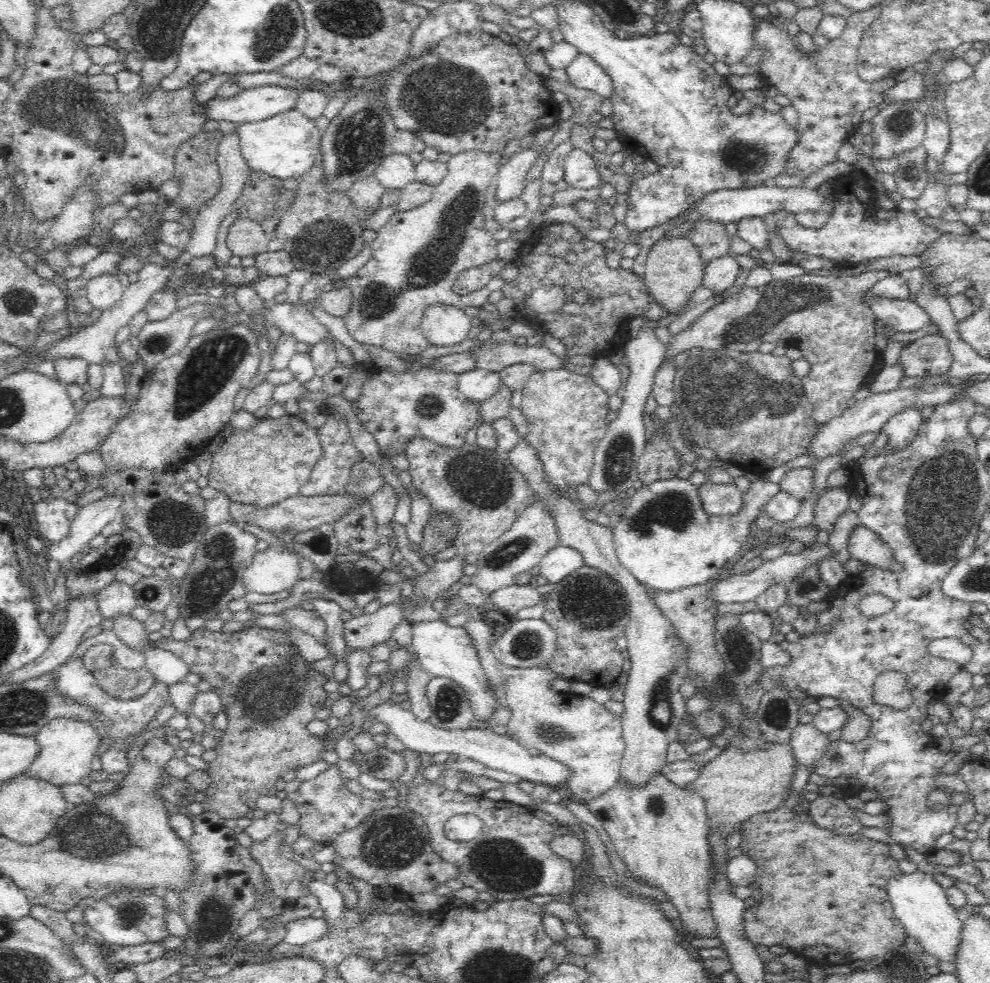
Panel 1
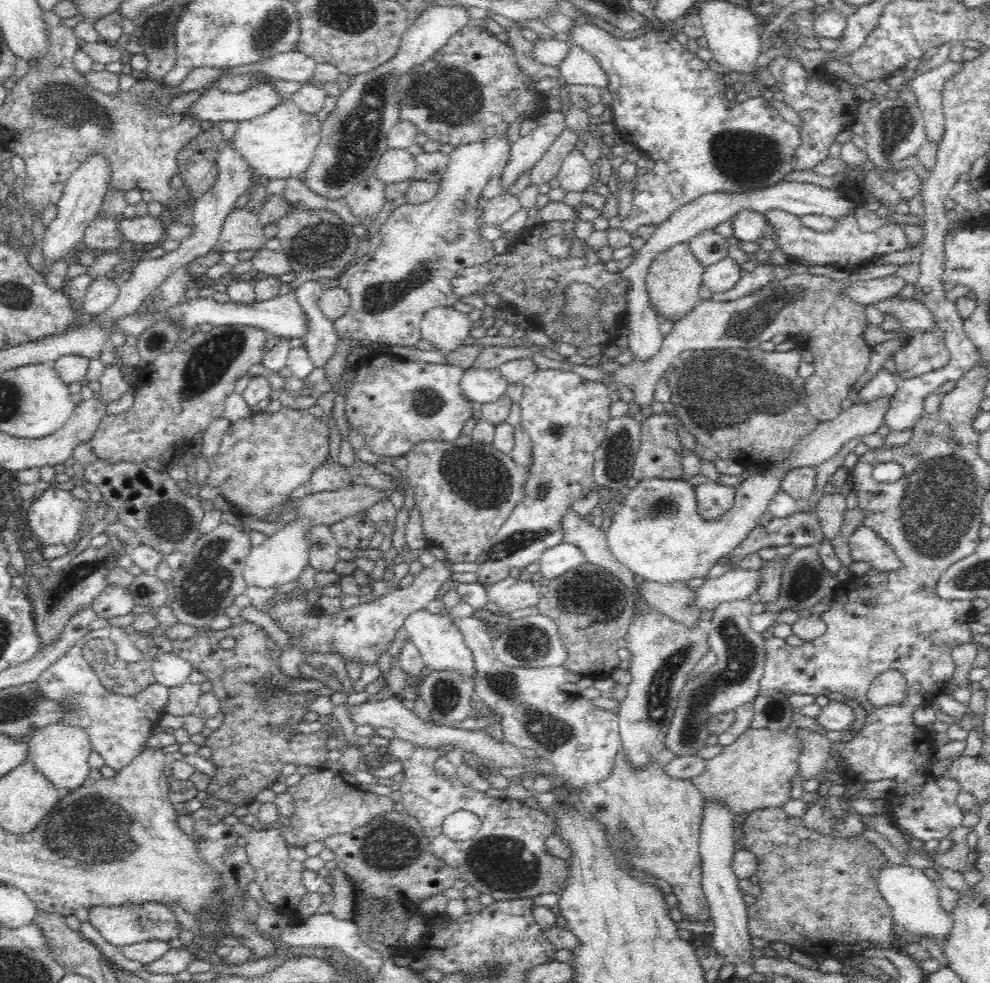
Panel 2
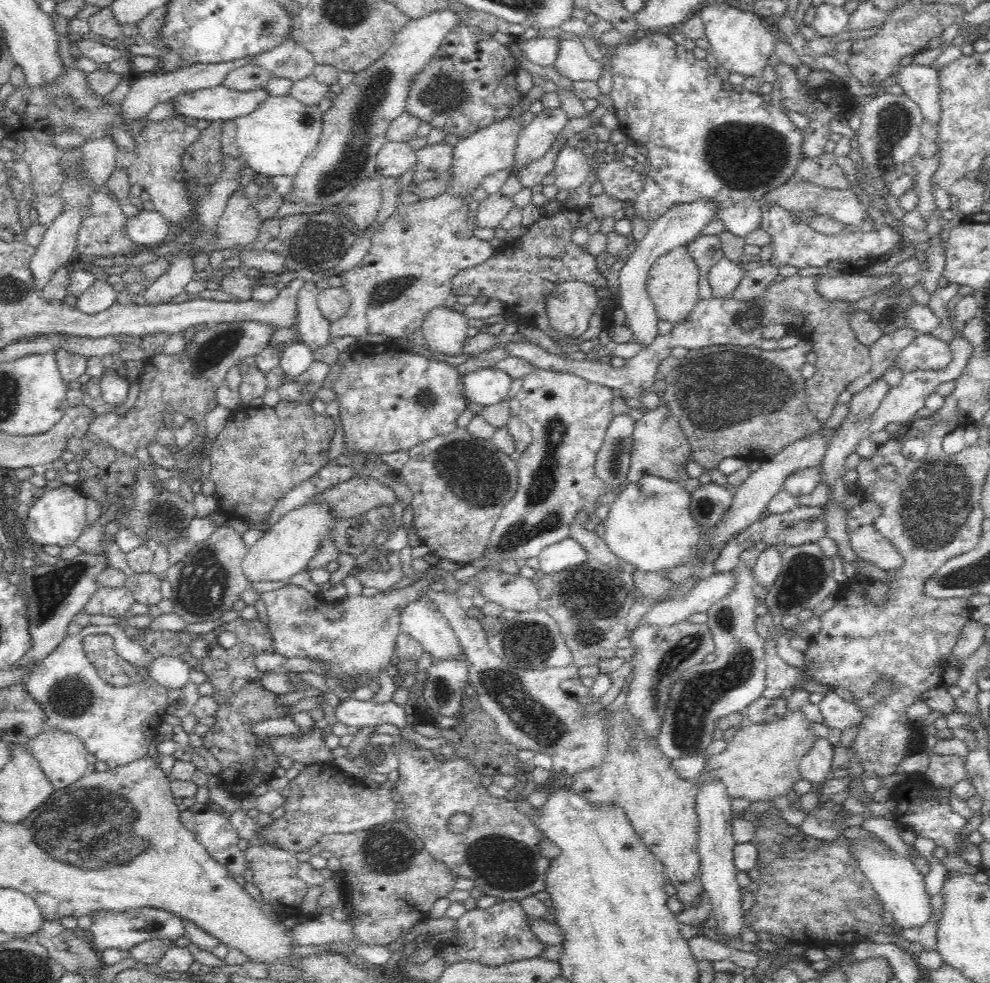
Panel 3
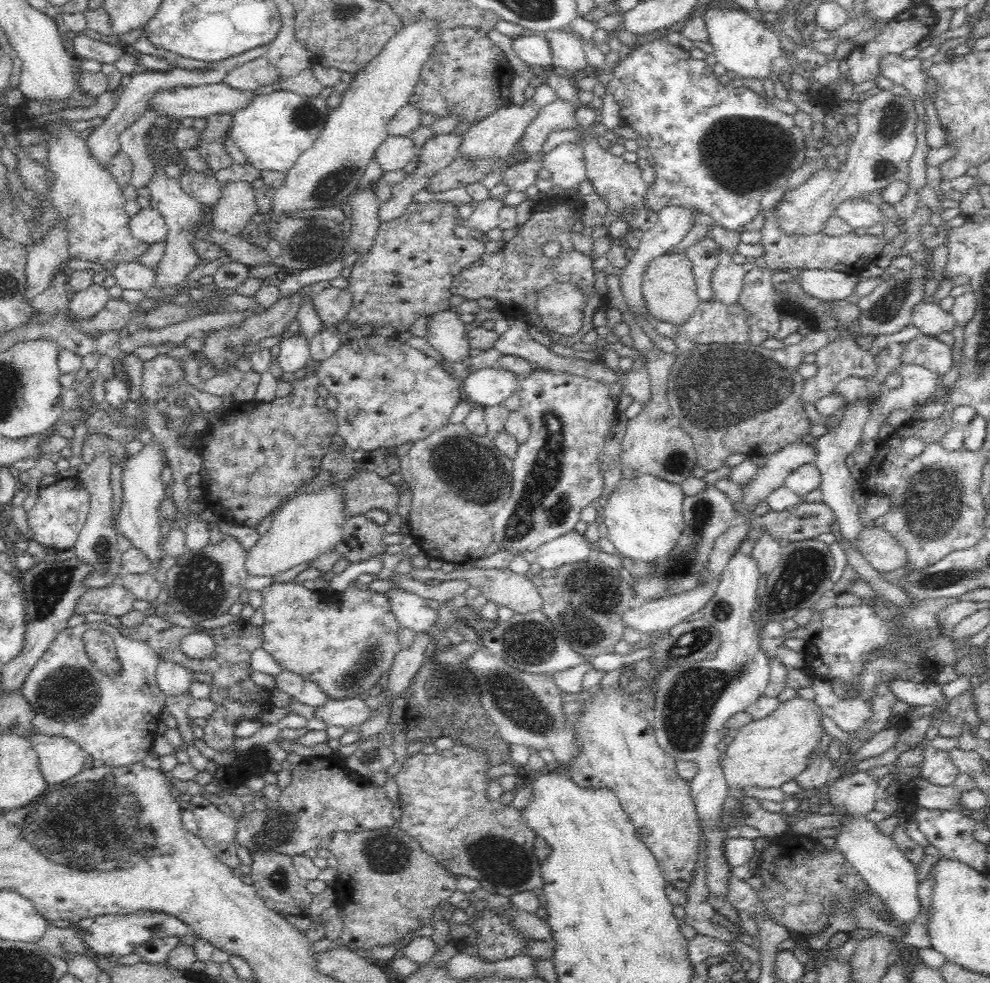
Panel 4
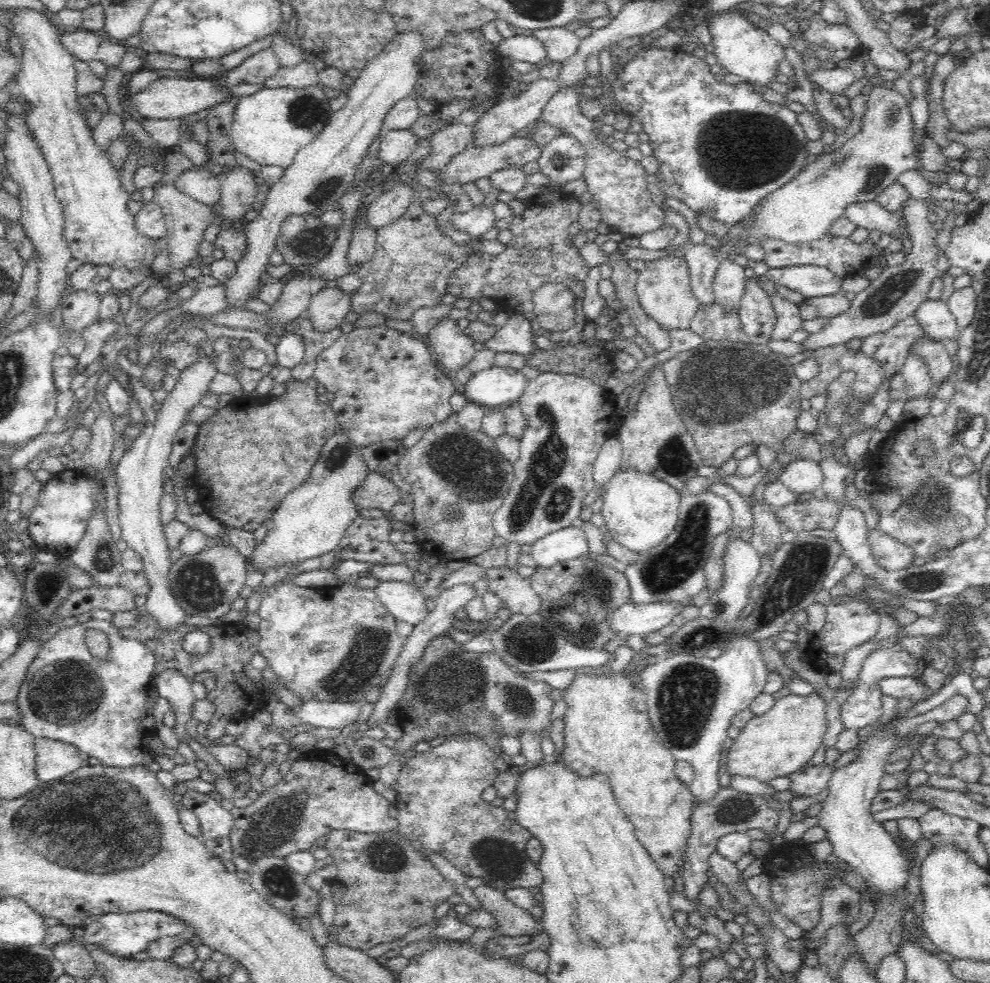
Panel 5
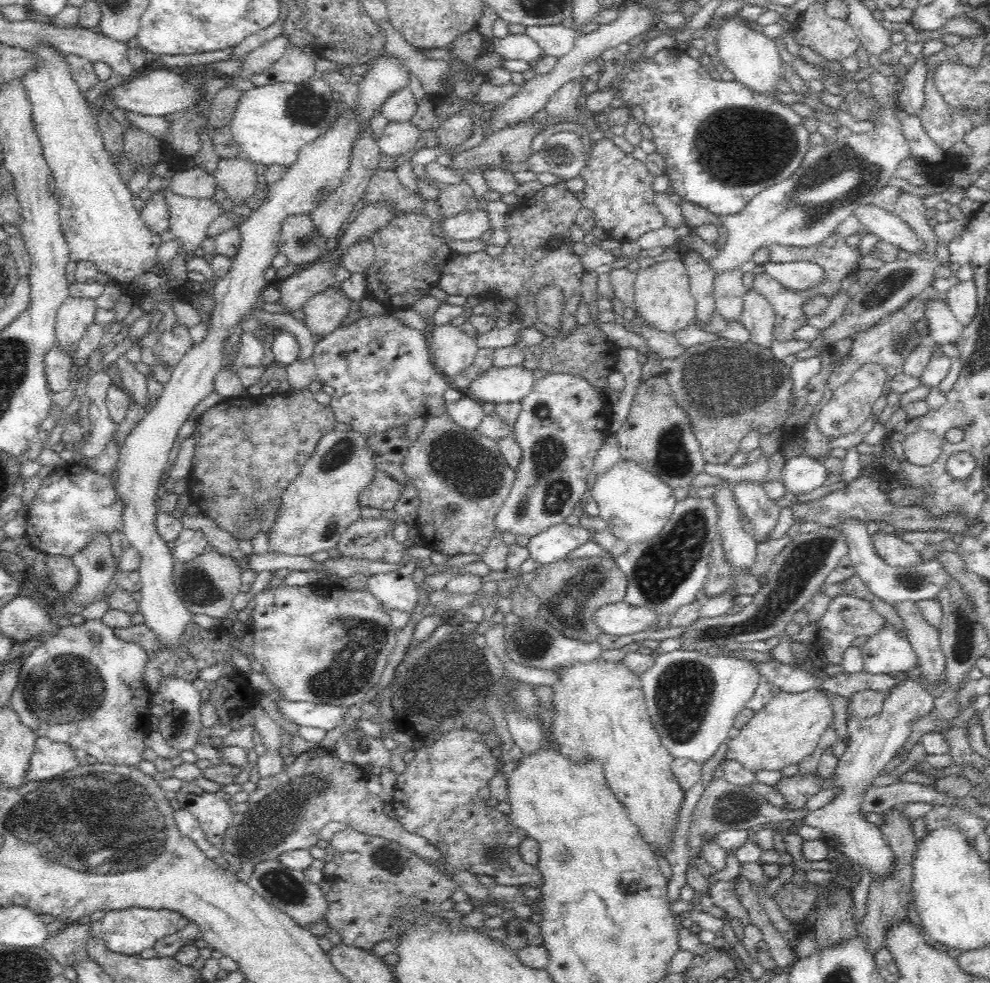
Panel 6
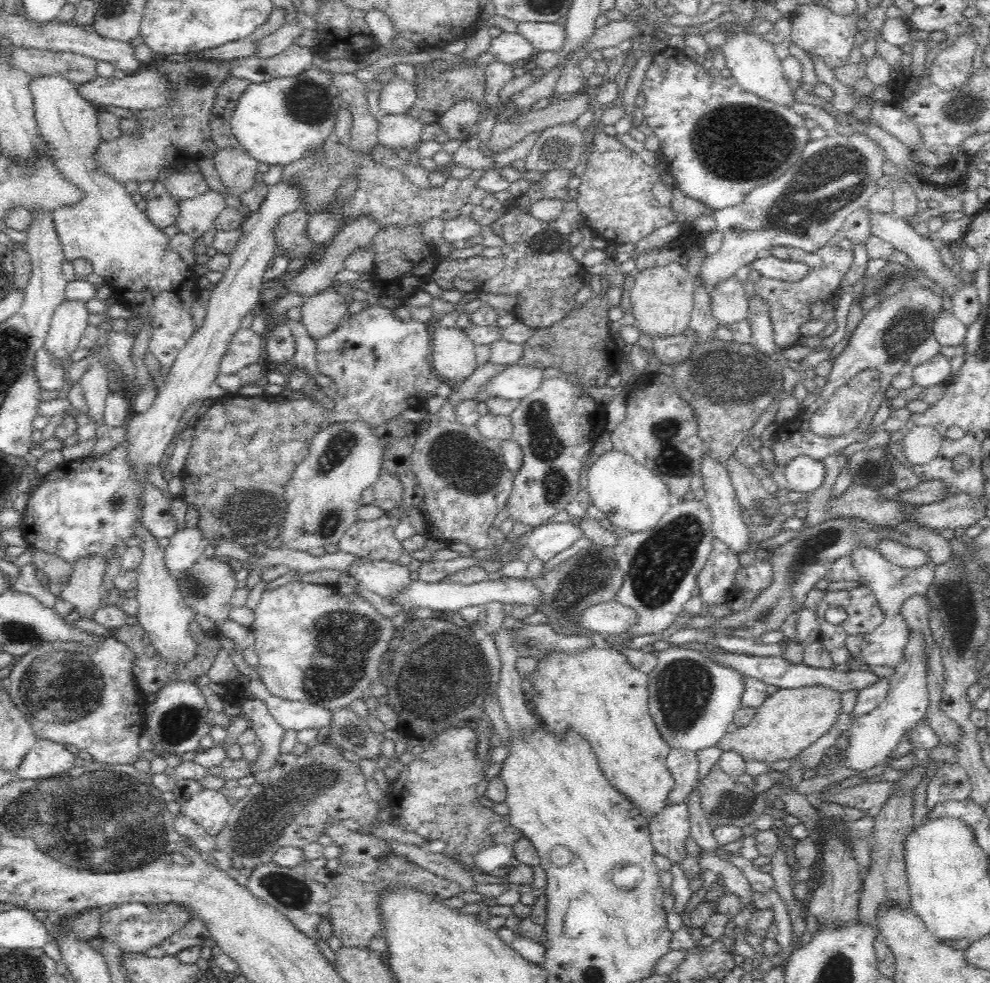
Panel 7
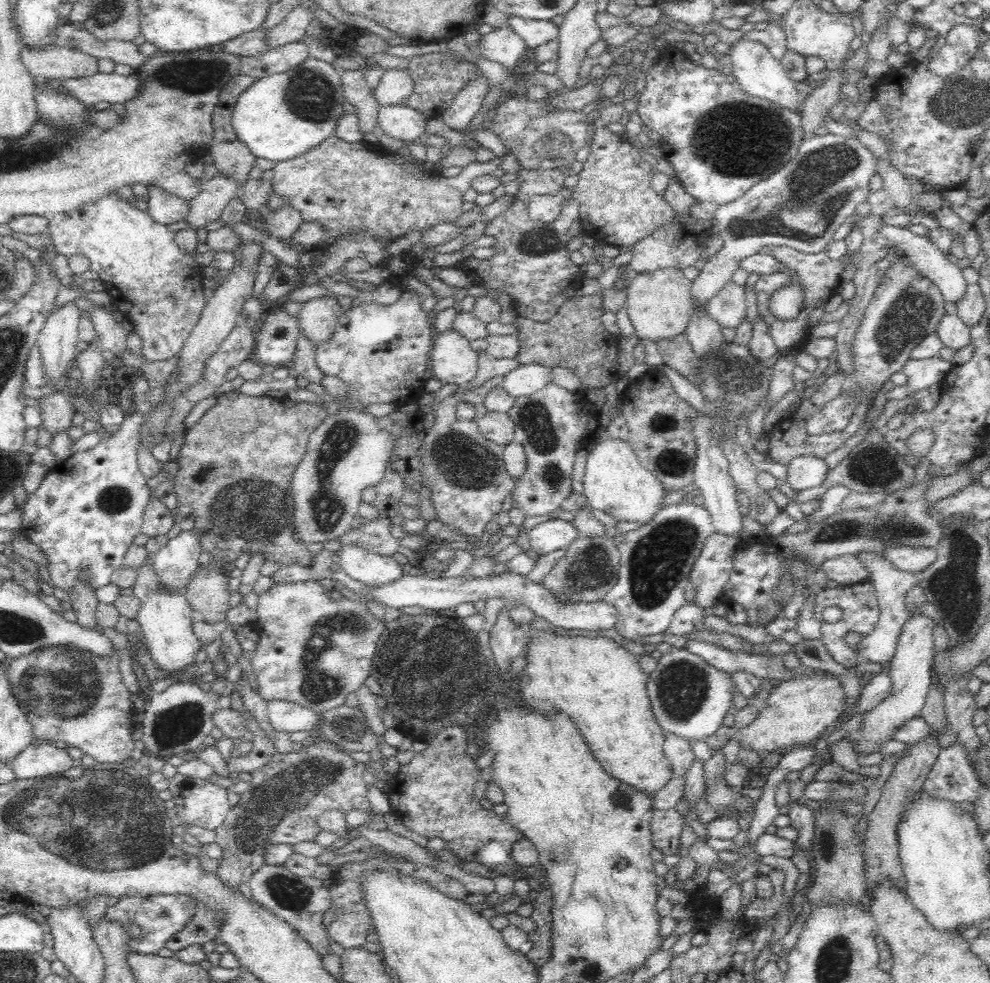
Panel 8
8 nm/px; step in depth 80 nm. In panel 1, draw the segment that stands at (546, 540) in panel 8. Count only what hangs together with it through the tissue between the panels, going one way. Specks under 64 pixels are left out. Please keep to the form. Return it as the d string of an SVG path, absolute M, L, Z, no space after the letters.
M558 546L542 560L539 565L539 576L552 584L558 584L560 580L566 580L568 576L584 566L582 556L576 550Z

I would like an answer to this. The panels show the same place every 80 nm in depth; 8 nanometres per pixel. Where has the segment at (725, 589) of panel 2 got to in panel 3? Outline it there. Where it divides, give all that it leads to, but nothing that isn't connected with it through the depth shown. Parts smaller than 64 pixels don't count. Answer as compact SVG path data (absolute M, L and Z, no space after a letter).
M734 572L715 573L701 580L684 596L654 605L650 613L640 622L646 625L669 626L687 619L693 614L707 613L718 600L730 596L738 588L738 577Z

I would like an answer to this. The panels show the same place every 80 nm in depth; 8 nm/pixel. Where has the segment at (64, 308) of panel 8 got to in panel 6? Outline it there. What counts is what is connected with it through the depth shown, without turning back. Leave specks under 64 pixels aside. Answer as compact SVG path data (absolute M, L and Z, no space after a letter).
M69 296L64 300L57 310L57 346L68 352L72 344L77 344L88 326L94 323L97 309L96 298Z

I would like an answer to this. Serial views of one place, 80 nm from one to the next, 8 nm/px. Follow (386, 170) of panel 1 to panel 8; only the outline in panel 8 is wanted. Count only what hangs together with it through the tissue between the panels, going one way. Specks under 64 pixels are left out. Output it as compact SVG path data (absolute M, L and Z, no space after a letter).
M406 106L379 108L378 125L384 135L403 143L416 143L425 134L427 118Z

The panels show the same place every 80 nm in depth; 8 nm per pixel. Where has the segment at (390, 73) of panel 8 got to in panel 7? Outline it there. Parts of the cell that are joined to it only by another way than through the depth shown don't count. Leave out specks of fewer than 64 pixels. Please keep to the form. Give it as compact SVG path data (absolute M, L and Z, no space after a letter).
M401 77L392 80L390 86L382 90L380 97L380 109L386 115L393 116L406 116L417 101L416 88L403 81Z

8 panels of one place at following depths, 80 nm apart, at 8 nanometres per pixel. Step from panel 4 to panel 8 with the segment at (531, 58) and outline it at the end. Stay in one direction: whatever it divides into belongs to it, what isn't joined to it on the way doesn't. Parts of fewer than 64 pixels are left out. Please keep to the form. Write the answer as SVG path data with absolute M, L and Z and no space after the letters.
M495 28L492 32L485 34L481 40L478 54L484 59L494 60L504 67L513 70L517 66L520 56L531 54L527 44L511 29Z

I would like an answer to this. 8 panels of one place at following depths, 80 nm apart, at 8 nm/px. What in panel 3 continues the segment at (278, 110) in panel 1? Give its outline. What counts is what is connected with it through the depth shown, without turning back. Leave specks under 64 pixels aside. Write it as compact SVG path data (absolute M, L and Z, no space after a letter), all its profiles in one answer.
M219 85L182 94L175 101L177 114L182 118L223 122L254 114L270 98L272 95L266 87L249 92L235 92Z

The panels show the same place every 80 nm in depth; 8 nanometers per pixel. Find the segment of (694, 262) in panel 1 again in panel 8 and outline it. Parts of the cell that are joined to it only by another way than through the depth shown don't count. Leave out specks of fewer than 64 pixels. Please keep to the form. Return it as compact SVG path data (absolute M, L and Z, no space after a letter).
M670 267L654 272L632 274L627 283L625 307L636 329L638 339L658 342L685 332L693 312L693 298L691 297L693 282L686 278L682 270Z

